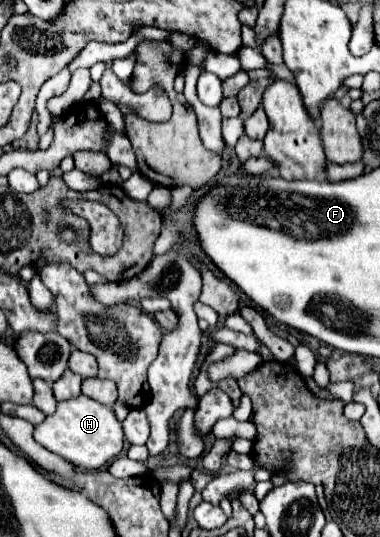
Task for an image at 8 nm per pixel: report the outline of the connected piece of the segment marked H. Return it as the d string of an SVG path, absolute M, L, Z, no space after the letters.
M80 394L78 398L58 402L58 408L40 426L34 428L34 440L54 454L70 460L78 468L98 470L114 460L122 452L124 432L116 420L112 408L98 404L96 400Z

